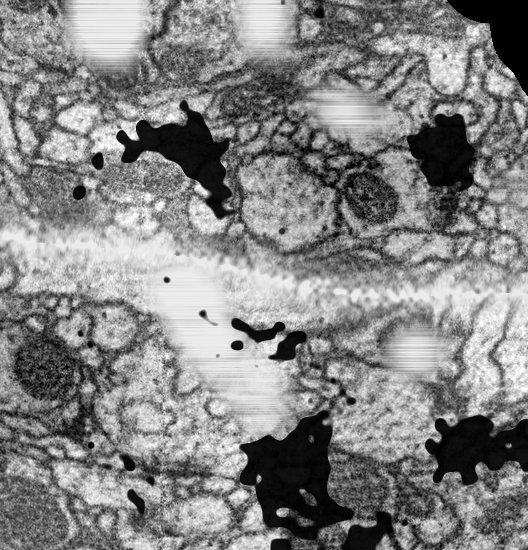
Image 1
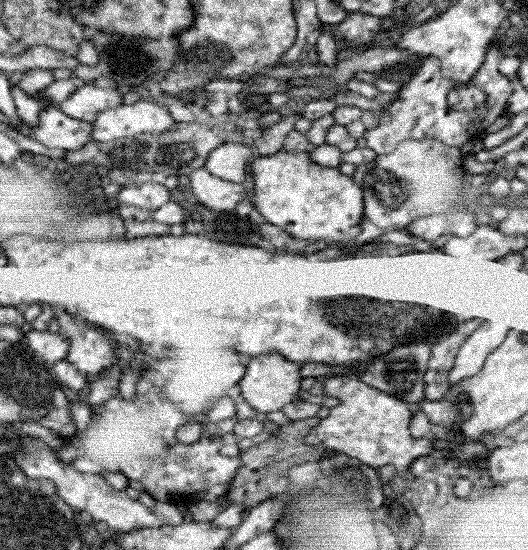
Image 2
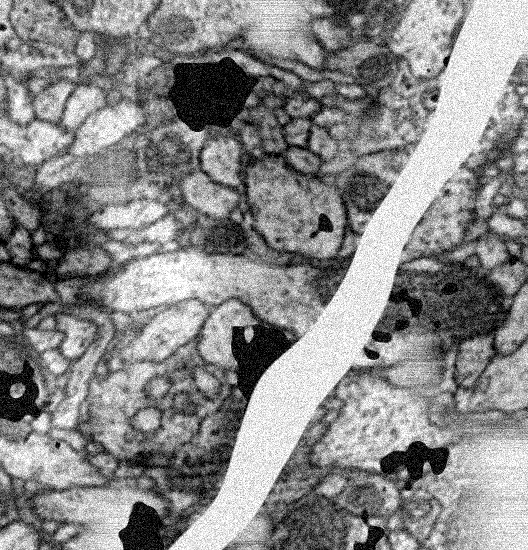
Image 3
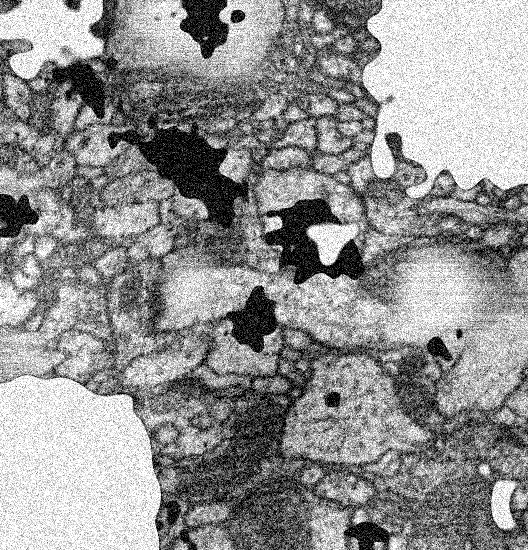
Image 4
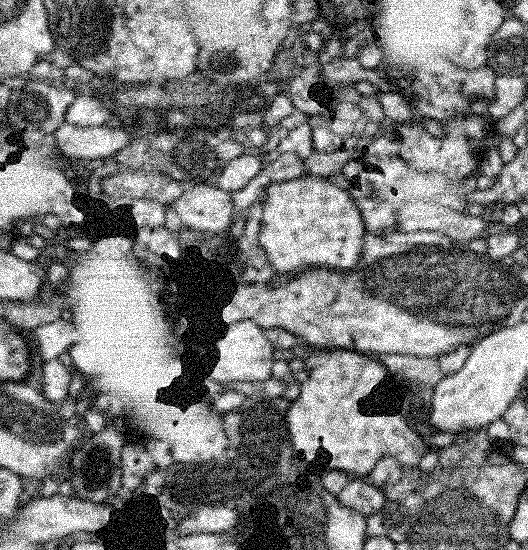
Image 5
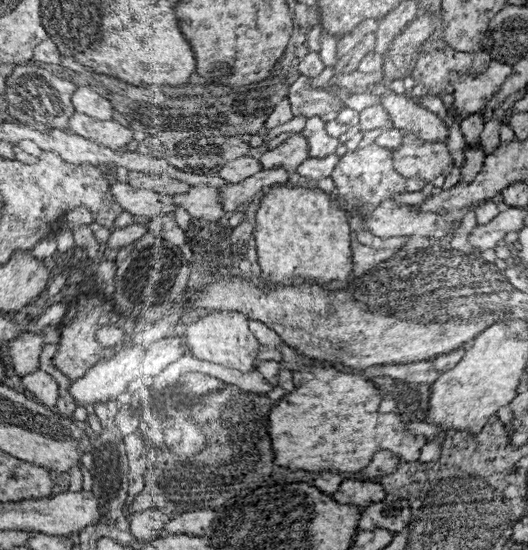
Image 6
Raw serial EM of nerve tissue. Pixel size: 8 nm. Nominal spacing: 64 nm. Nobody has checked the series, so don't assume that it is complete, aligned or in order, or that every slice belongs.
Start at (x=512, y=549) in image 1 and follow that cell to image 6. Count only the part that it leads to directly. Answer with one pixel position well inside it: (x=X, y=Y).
(x=524, y=531)

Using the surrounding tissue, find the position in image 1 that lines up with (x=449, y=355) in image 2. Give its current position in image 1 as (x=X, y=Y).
(x=463, y=325)

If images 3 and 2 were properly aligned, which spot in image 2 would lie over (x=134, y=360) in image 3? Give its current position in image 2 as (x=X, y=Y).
(x=163, y=401)

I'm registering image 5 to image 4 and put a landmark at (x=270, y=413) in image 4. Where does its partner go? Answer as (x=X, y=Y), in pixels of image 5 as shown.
(x=276, y=418)

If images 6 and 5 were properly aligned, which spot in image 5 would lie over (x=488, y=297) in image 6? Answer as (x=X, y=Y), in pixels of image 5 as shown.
(x=499, y=301)

